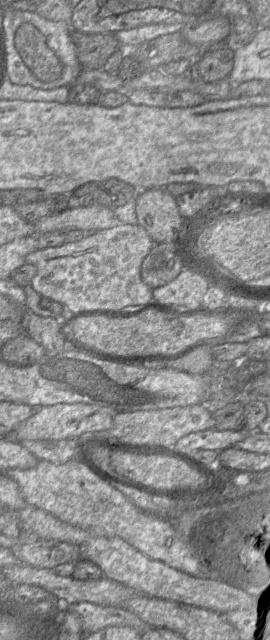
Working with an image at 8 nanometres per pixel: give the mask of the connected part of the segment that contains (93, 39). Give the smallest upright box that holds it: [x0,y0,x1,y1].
[71,30,120,69]

